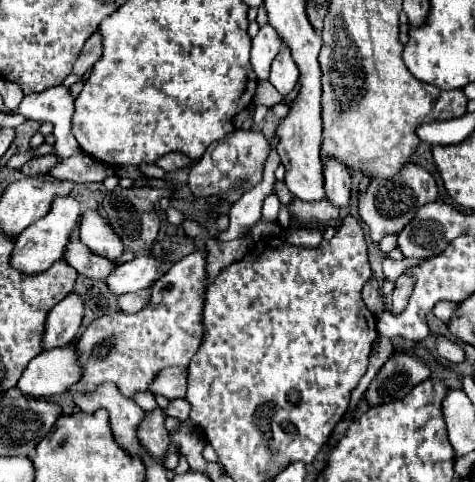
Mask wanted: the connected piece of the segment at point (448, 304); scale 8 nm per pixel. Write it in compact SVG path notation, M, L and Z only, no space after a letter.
M440 301L440 303L436 303L434 309L432 309L432 313L434 313L440 321L444 321L444 323L452 317L454 311L456 311L456 303L452 303L452 301Z

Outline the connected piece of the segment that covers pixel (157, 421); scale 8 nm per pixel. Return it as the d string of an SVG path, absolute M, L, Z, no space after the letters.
M161 408L147 412L142 421L142 425L138 425L138 441L140 445L156 459L162 459L166 449L170 447L170 437L164 426L165 417Z

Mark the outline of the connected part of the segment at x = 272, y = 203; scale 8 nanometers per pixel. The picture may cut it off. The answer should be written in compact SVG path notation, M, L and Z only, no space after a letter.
M270 193L266 199L264 199L264 205L262 205L262 219L266 217L278 217L278 209L280 209L280 201L274 193Z

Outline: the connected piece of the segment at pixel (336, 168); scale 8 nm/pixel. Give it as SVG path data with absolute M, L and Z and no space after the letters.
M334 157L324 159L324 179L328 201L336 207L348 207L350 203L350 171Z

